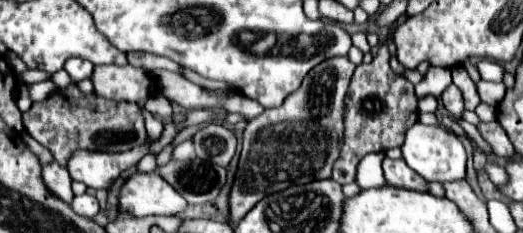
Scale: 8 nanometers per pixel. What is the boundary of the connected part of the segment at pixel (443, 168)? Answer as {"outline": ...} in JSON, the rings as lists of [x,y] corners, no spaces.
{"outline":[[[415,122],[415,126],[411,126],[411,130],[407,130],[405,134],[401,152],[407,166],[413,168],[417,174],[421,174],[425,180],[453,182],[453,180],[465,178],[465,160],[467,160],[465,148],[453,132],[441,126],[425,126],[421,122]]]}

